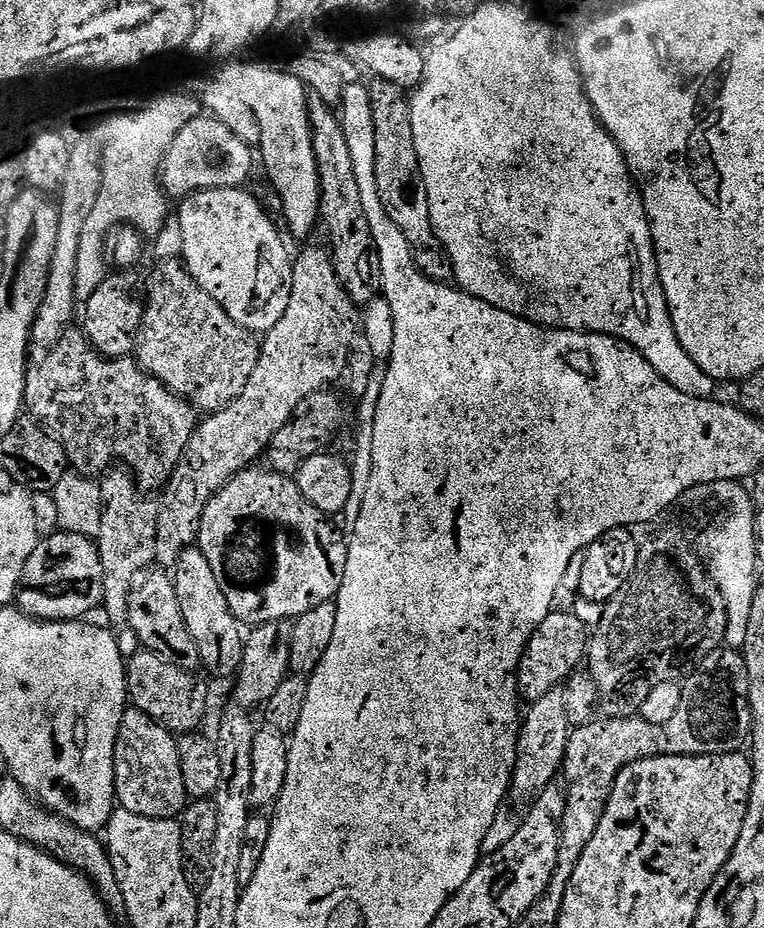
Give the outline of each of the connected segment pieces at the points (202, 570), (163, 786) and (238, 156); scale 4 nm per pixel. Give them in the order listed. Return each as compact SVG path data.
M198 546L188 548L180 555L174 569L174 579L178 590L178 602L182 606L182 619L186 621L186 630L198 646L201 665L209 668L216 676L235 677L240 668L245 644L242 625L230 610L218 578L214 578L214 569L206 554Z
M135 706L125 711L118 738L116 739L116 753L114 754L114 774L116 775L116 798L119 807L130 810L146 818L159 820L174 820L183 813L190 803L186 790L186 782L182 782L182 766L178 762L177 737L165 730L154 718L140 712Z
M198 114L186 122L186 126L178 130L174 142L170 142L160 167L159 181L172 198L192 196L202 190L244 188L252 172L252 156L254 160L253 149L248 148L246 142L238 139L227 126L222 126L215 115Z

